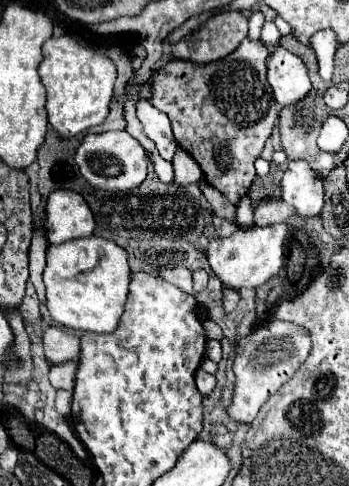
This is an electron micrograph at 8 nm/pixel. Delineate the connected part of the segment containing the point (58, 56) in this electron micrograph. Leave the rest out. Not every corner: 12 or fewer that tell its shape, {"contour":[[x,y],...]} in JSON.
{"contour":[[50,37],[38,75],[50,125],[74,137],[104,123],[114,63]]}

